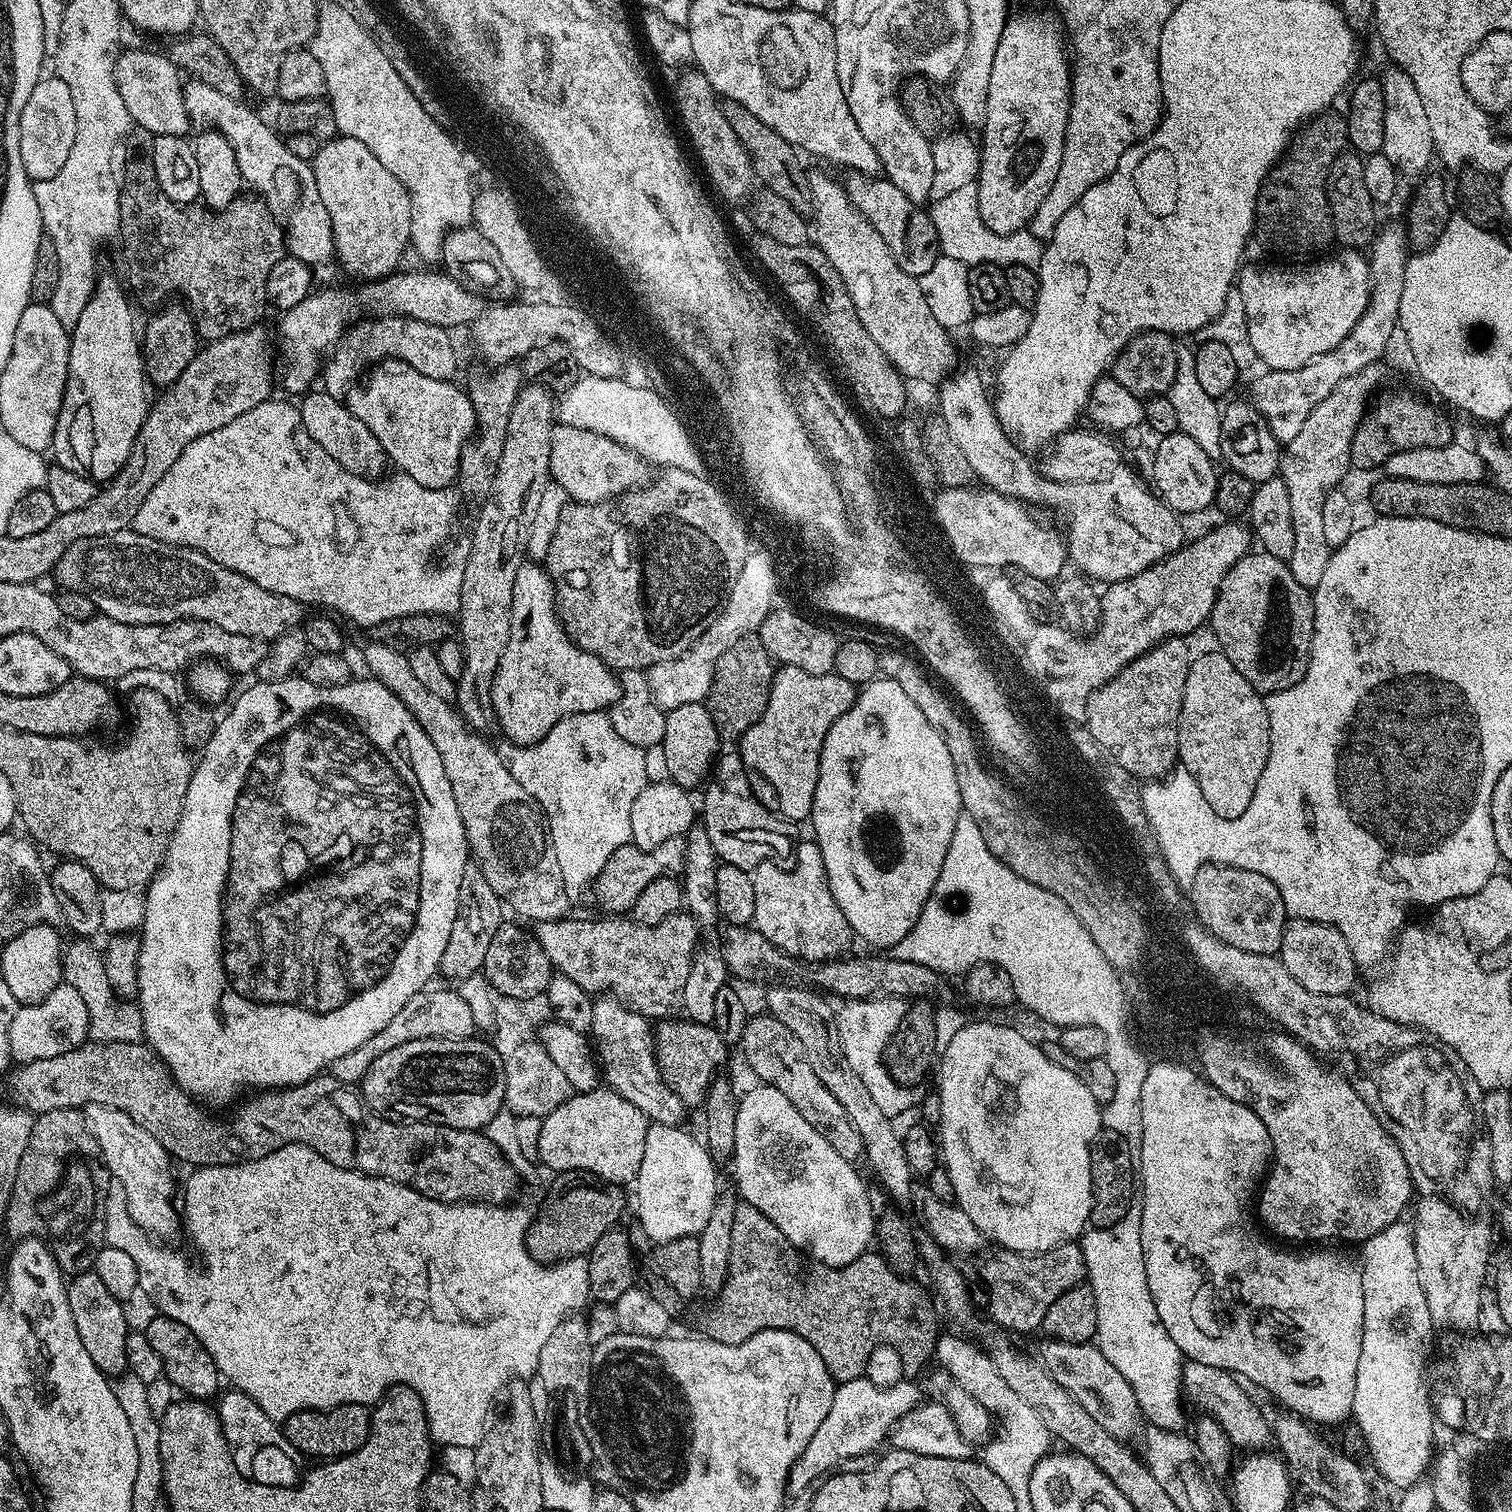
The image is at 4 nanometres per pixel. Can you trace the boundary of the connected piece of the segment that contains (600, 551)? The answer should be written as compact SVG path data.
M664 468L661 476L651 481L643 490L623 492L614 500L604 500L601 504L569 503L568 509L560 516L556 529L552 532L552 541L548 544L548 553L542 559L543 567L548 569L548 577L556 591L556 615L564 626L564 633L582 650L594 654L602 663L613 670L625 672L631 668L647 670L658 666L660 662L670 662L683 656L702 638L710 621L720 611L728 592L734 586L738 574L742 574L742 566L746 562L750 545L748 532L740 521L740 516L728 505L729 497L719 487L711 484L712 480L705 475L690 474L686 470Z

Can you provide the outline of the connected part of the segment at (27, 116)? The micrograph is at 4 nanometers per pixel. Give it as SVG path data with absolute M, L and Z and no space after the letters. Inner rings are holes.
M55 74L45 75L30 90L26 106L22 106L18 146L22 154L22 166L28 179L35 182L54 178L58 170L70 158L70 149L74 146L74 134L78 131L78 118L74 114L74 98L62 78Z

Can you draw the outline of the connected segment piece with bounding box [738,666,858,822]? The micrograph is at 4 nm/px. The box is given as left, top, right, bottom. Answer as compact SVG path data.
M780 666L772 677L772 689L766 710L762 710L762 718L746 730L746 734L738 741L738 751L746 766L746 774L750 778L750 786L762 802L775 816L783 816L793 822L807 821L814 806L814 788L818 786L818 770L822 758L822 746L826 742L826 734L842 714L846 714L856 701L857 685L846 682L835 670L819 676L806 674L806 670L798 670L798 666Z

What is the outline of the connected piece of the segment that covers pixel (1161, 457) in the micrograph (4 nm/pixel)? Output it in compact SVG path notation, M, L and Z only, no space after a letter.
M1179 431L1163 436L1152 462L1152 482L1157 495L1176 513L1207 511L1213 504L1219 478L1214 460L1190 436Z

